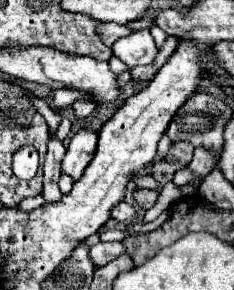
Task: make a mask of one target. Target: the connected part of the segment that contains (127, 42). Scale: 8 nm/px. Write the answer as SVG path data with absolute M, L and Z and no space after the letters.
M149 28L131 32L129 36L119 38L113 44L113 56L117 56L129 68L151 64L155 60L155 52L157 52L157 46Z

